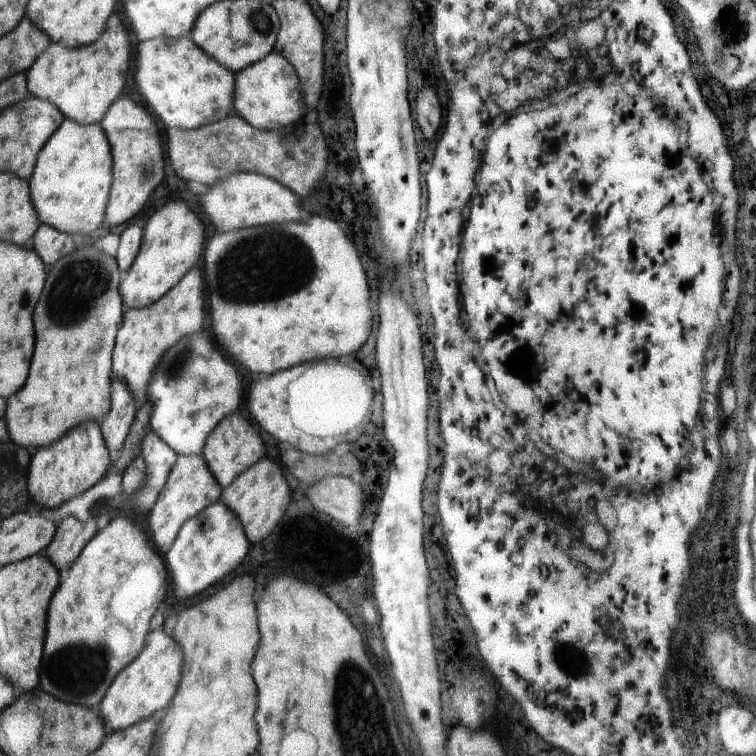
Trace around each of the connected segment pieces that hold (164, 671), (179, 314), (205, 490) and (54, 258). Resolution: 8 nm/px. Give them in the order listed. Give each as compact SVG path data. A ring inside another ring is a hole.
M164 629L150 631L142 652L116 675L101 700L98 712L106 733L124 730L144 719L160 720L176 694L182 663L183 652Z
M198 266L191 268L174 288L154 304L141 309L125 309L115 338L112 373L127 384L137 408L148 401L148 385L164 353L182 337L192 336L204 326L204 284Z
M178 455L166 484L159 492L148 516L148 528L150 528L152 542L154 542L156 550L164 556L176 540L176 535L182 525L188 519L202 512L208 505L218 502L222 491L223 489L207 467L203 455Z
M42 225L35 232L31 246L42 258L44 264L51 268L63 256L74 250L74 240L71 234L58 232L50 225Z

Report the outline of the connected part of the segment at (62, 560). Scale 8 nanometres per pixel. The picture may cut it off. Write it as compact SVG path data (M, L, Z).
M95 514L85 523L73 516L66 517L55 532L55 538L46 548L46 554L58 570L66 570L80 556L82 549L97 531Z

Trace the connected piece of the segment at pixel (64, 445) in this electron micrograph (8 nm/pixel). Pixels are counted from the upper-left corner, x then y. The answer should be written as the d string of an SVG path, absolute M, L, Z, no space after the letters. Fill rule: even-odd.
M86 421L68 431L55 443L32 450L27 487L36 505L42 506L42 509L56 509L70 498L82 496L86 490L105 478L111 464L112 458L104 442L100 425L94 421Z

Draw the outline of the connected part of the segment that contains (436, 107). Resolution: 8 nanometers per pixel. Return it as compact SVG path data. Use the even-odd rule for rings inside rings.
M424 88L417 98L416 118L426 140L434 140L442 126L440 102L432 88Z

